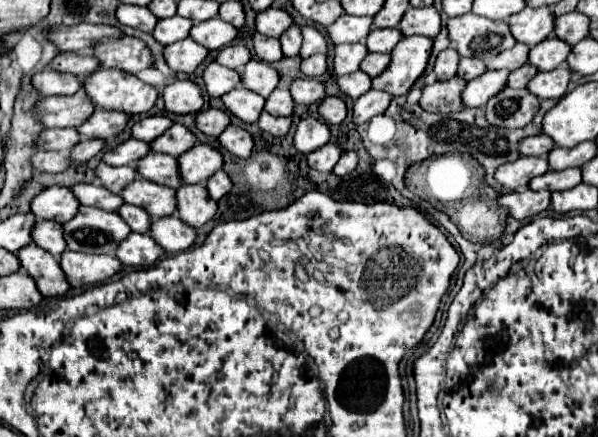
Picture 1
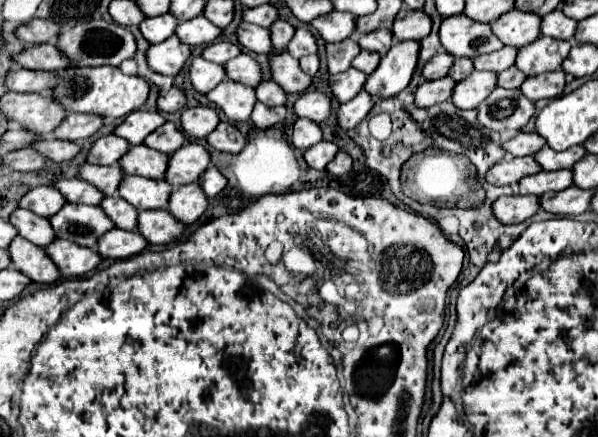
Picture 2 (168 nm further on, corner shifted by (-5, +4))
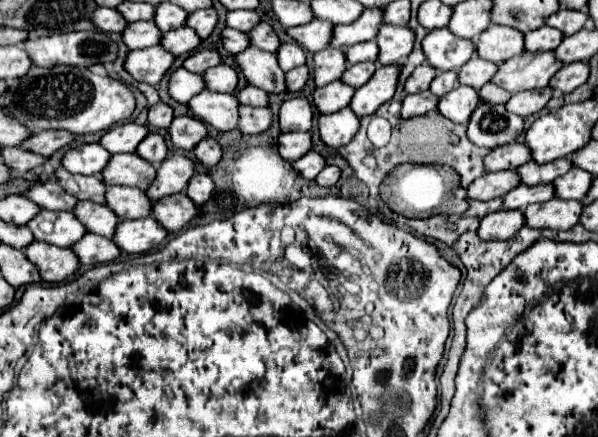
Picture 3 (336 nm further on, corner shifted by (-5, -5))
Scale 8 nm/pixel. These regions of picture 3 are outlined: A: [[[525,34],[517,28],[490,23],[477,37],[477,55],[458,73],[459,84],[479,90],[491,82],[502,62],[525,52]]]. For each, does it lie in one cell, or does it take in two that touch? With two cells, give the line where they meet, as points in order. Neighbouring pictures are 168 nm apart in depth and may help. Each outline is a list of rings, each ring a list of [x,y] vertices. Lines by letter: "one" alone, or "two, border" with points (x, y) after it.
A: two, border (476, 55), (488, 60), (499, 64)

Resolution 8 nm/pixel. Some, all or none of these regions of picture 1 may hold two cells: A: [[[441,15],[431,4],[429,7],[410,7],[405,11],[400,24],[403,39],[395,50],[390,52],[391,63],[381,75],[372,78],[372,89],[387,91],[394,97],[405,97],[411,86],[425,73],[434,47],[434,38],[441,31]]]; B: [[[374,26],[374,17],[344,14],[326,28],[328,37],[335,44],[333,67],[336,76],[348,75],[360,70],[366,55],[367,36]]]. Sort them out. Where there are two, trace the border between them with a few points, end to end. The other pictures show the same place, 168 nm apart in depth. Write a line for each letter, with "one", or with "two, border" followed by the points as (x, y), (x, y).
A: two, border (404, 36), (423, 34), (433, 38)
B: two, border (365, 44), (352, 42), (339, 43), (335, 46)

